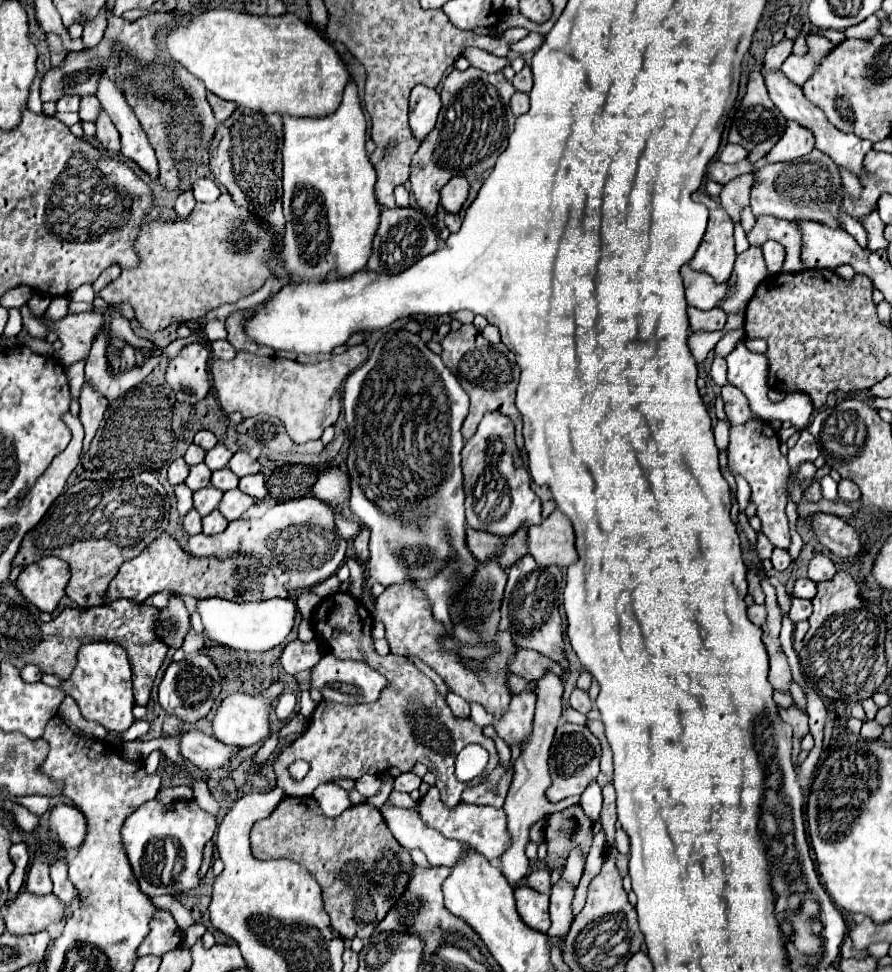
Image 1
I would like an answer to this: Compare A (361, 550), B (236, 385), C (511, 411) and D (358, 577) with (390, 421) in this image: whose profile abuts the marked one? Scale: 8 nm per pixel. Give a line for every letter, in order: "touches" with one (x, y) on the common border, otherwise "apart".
A: touches (368, 542)
B: touches (349, 374)
C: touches (463, 389)
D: touches (365, 573)

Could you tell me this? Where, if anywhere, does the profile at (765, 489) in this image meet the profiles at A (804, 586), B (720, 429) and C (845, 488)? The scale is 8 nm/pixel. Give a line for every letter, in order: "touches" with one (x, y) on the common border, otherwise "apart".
A: apart
B: touches (729, 438)
C: apart

